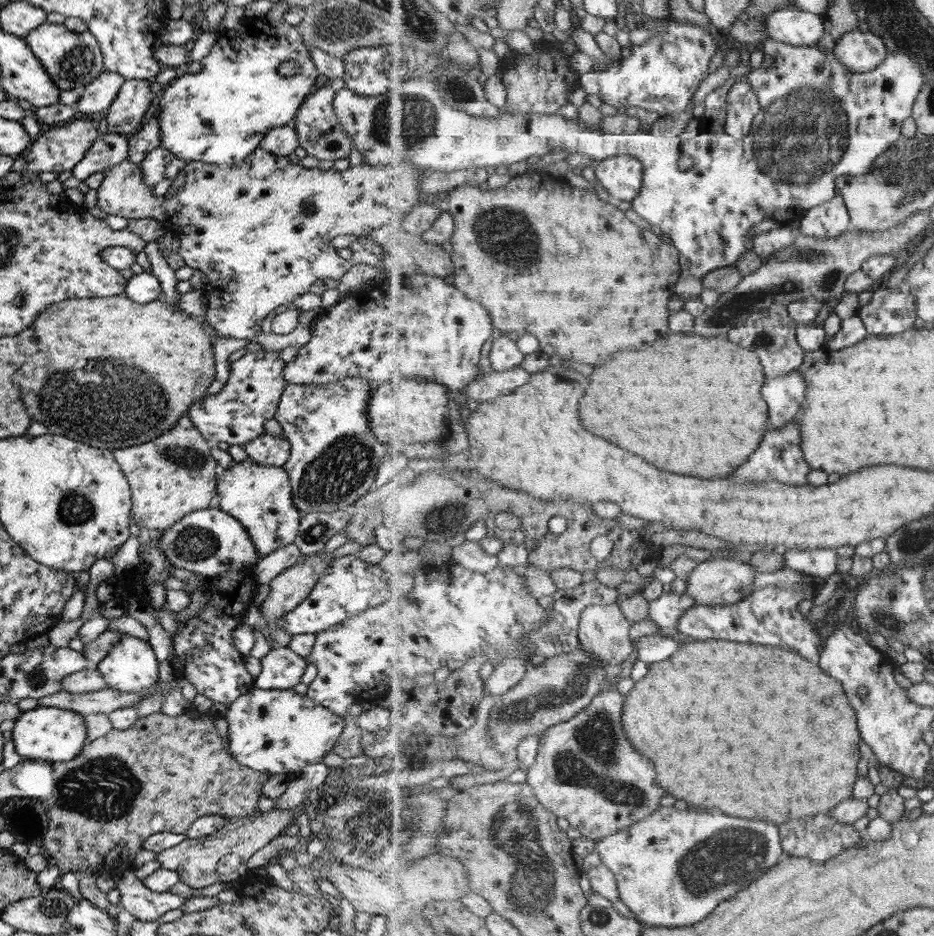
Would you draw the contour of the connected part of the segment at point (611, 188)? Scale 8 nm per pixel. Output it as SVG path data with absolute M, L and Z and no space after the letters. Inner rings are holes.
M614 155L596 166L595 175L614 201L633 202L643 188L645 168L638 158Z

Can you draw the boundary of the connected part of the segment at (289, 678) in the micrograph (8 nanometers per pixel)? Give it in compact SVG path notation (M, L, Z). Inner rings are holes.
M273 646L260 658L260 672L254 678L253 686L263 690L291 689L300 682L305 665L304 657L288 646Z

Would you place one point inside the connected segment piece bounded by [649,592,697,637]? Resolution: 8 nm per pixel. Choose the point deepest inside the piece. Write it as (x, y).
(665, 611)

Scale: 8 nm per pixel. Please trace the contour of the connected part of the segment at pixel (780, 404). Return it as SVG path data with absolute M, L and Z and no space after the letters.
M793 371L783 377L775 377L763 386L763 398L771 406L771 428L783 428L794 422L803 410L802 402L806 401L807 379Z

